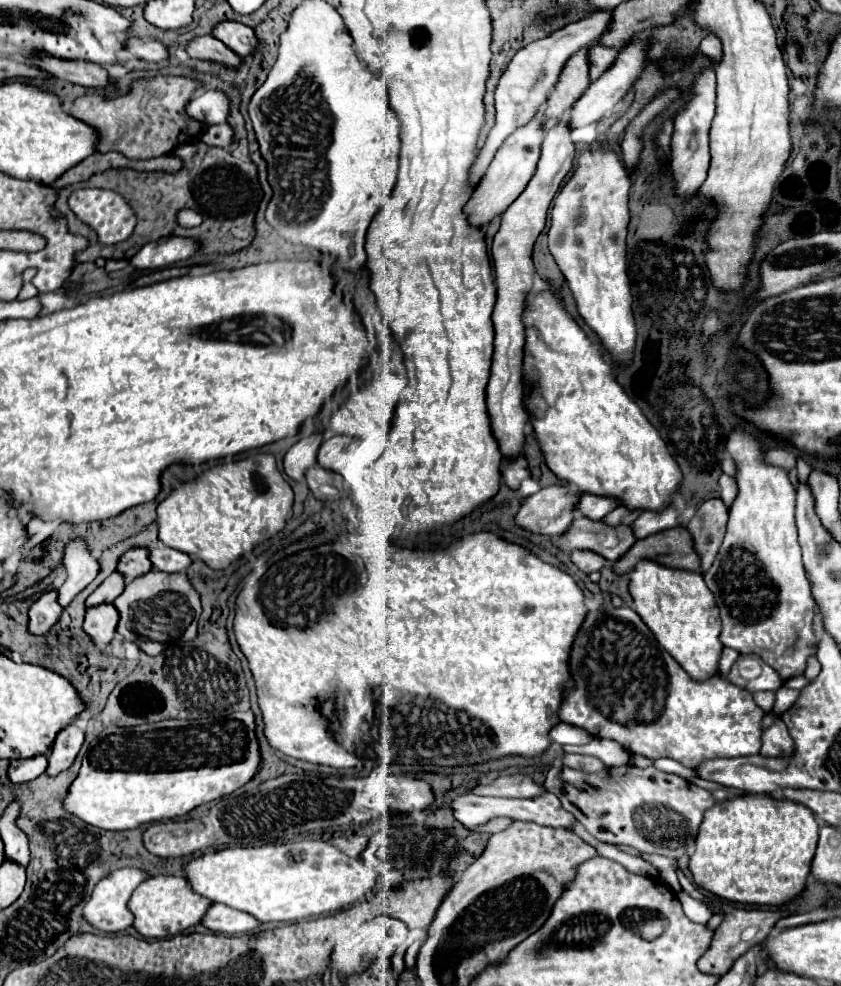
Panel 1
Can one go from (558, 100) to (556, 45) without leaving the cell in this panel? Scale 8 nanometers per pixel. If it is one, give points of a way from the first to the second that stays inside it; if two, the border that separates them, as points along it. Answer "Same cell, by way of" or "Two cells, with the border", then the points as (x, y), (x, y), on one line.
Two cells, with the border (545, 105), (549, 93), (554, 89), (556, 82), (558, 82), (558, 78), (568, 58), (571, 58), (572, 54), (581, 50), (581, 47), (590, 47)

